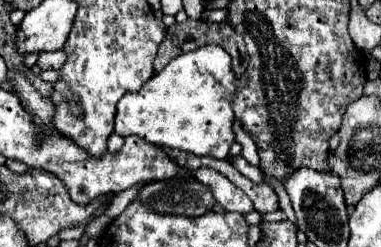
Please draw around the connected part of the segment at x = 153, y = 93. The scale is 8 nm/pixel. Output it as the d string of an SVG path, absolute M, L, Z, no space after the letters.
M203 46L199 50L187 52L171 60L161 72L151 76L141 90L125 94L117 104L115 114L115 134L119 136L139 136L151 144L167 146L183 152L191 152L195 156L213 156L225 160L229 156L229 148L235 142L233 126L233 110L231 110L231 94L235 90L235 76L231 72L231 56L219 46Z

